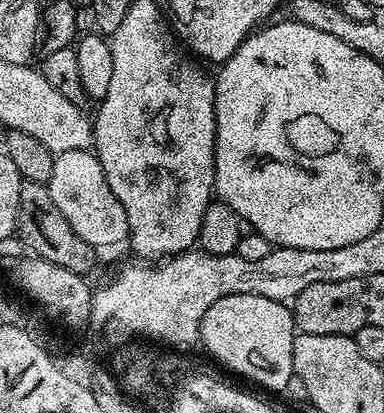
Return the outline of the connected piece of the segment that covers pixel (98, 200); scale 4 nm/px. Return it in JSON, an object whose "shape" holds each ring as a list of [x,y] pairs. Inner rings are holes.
{"shape":[[[66,150],[56,156],[54,174],[50,174],[48,197],[54,206],[70,222],[70,230],[78,234],[91,248],[103,250],[111,244],[124,244],[128,238],[126,210],[118,198],[114,198],[114,190],[110,190],[110,182],[106,182],[106,174],[100,165],[95,151]]]}

